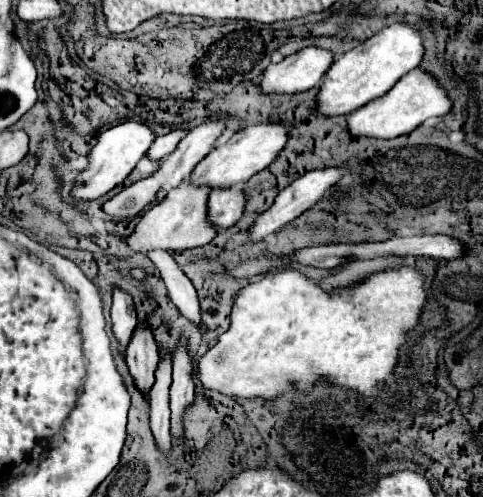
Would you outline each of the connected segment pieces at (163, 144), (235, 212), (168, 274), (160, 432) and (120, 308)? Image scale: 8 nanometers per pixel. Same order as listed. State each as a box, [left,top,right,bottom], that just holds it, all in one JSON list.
[[148,128,186,160],[208,188,246,228],[146,250,200,326],[148,350,172,452],[112,286,136,352]]

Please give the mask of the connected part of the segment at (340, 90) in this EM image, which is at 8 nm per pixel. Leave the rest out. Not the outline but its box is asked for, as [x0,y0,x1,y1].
[318,22,424,116]

